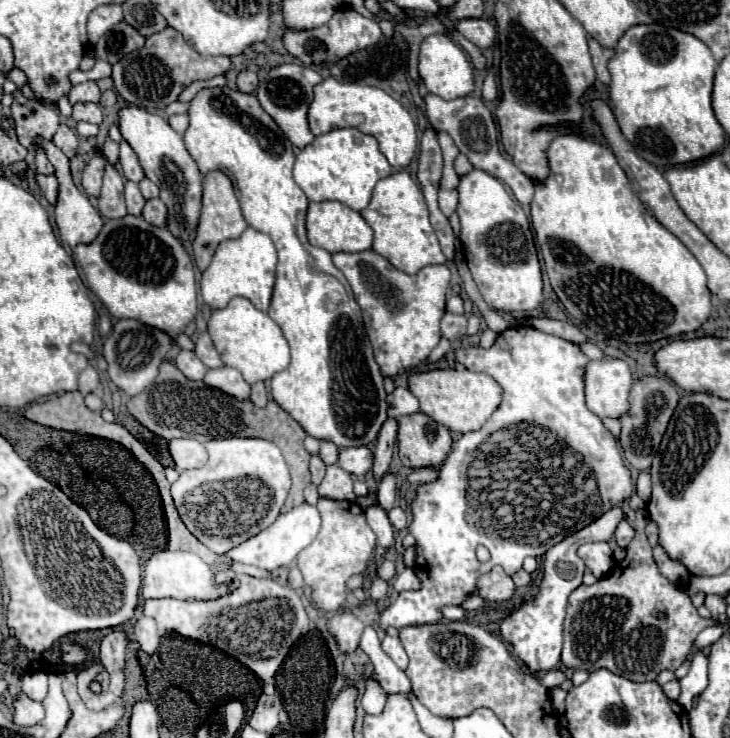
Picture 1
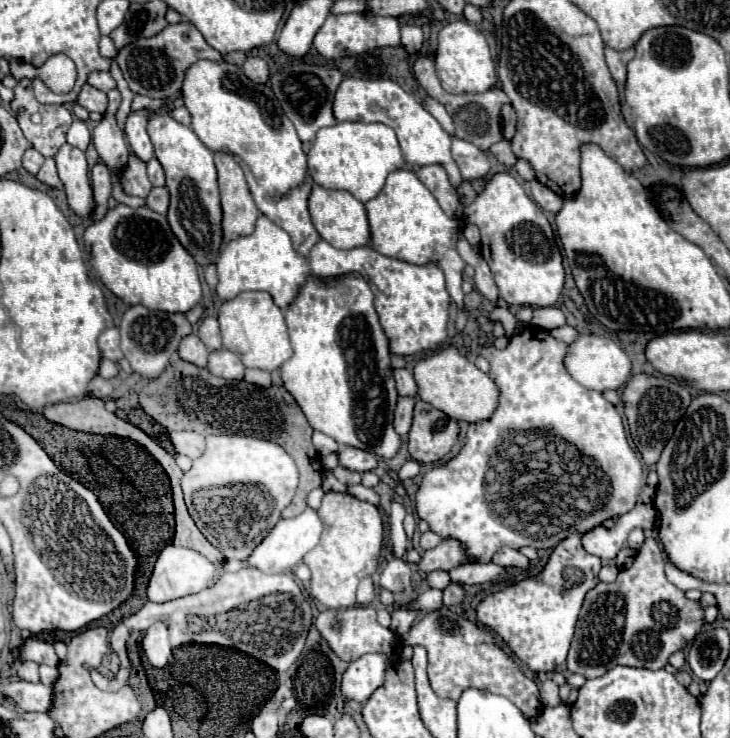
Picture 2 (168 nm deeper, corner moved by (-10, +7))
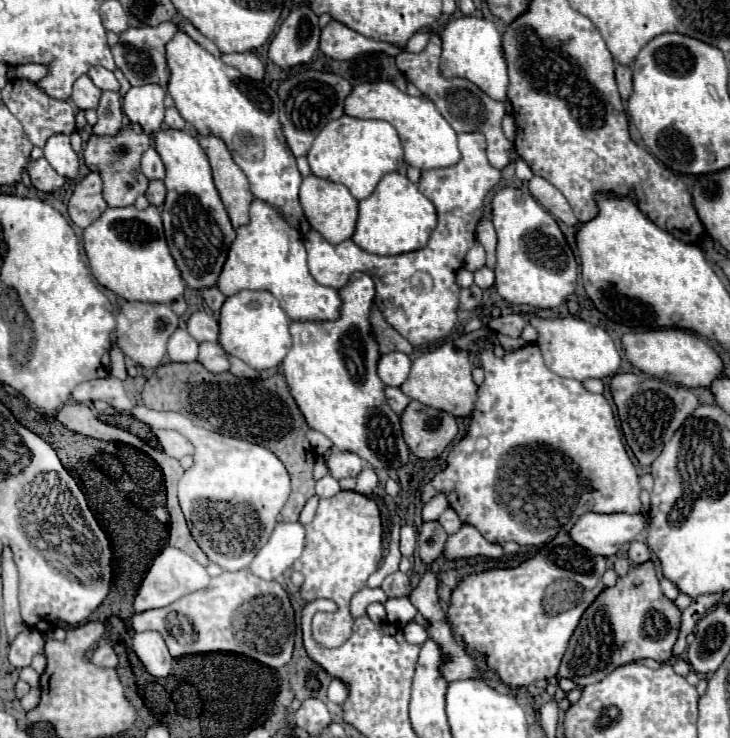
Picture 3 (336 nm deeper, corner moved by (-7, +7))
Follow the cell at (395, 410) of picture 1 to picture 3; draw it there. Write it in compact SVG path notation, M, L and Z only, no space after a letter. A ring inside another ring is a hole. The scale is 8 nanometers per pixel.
M388 353L378 361L378 377L390 387L402 387L410 373L410 359L404 353Z

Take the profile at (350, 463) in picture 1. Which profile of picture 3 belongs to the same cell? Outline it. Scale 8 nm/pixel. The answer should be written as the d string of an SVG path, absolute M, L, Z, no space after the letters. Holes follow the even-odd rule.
M330 451L328 459L326 459L326 465L330 469L330 473L336 477L336 479L342 479L342 477L356 477L362 469L364 469L364 461L352 453L352 451Z

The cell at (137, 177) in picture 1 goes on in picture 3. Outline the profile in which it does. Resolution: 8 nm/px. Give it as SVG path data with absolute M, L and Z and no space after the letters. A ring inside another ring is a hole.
M160 85L130 87L122 99L122 109L134 125L142 127L142 133L152 135L164 121L164 95Z

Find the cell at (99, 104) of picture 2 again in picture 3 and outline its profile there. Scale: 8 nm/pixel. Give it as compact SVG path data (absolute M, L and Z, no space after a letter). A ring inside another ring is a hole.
M82 75L74 83L74 91L72 91L72 97L70 99L72 99L72 103L78 109L86 111L86 109L96 109L98 107L100 95L102 95L102 91L90 81L90 77L88 75Z

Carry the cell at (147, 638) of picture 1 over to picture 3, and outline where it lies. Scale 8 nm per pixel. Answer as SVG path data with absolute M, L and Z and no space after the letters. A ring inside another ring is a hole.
M142 631L134 635L134 653L144 663L146 671L154 677L168 677L172 669L172 655L158 631Z

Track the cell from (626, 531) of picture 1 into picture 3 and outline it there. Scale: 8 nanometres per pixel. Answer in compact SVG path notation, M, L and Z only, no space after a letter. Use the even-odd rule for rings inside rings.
M632 541L630 549L628 549L628 557L630 557L630 561L634 565L640 565L640 563L644 563L644 561L650 559L650 549L642 541Z

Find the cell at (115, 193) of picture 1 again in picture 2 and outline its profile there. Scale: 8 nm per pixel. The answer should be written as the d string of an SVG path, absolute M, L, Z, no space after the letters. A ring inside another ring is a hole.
M117 89L109 91L107 95L109 95L109 105L103 113L103 121L97 123L97 127L93 129L93 145L95 145L101 161L113 173L113 197L119 203L125 203L129 207L143 207L145 199L125 195L121 185L119 185L119 171L127 163L129 149L127 149L127 143L125 143L125 135L123 135L123 131L121 131L121 127L117 125L117 119L115 119L115 113L117 113L119 103L121 103L121 95L119 95Z

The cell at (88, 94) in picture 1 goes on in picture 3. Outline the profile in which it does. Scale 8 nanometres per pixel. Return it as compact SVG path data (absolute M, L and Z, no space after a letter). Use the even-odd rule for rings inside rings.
M92 67L92 69L88 71L88 77L90 77L92 83L94 83L96 87L100 87L102 91L118 91L118 89L120 89L120 83L116 81L114 73L108 71L108 69L104 69L104 67Z

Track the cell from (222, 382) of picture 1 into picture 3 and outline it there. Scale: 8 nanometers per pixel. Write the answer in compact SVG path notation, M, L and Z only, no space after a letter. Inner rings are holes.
M202 343L198 361L210 371L210 373L224 373L230 369L228 353L218 343Z

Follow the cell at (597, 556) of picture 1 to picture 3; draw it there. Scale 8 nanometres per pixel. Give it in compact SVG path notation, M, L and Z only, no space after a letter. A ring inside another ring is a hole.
M584 513L572 527L570 537L592 555L612 557L622 545L634 541L646 529L644 513Z

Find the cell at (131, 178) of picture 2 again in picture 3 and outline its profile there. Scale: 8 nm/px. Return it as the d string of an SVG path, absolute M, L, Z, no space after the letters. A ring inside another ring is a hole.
M128 125L120 129L114 137L90 137L84 161L90 171L98 171L104 181L104 199L110 207L128 207L136 201L138 195L146 193L148 179L140 171L140 157L152 145L152 137L144 135L138 125Z

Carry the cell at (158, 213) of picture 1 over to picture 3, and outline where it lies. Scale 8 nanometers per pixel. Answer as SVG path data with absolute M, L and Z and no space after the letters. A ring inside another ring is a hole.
M150 181L150 187L146 191L146 199L150 201L150 205L154 207L162 207L164 199L166 199L166 187L162 181Z

